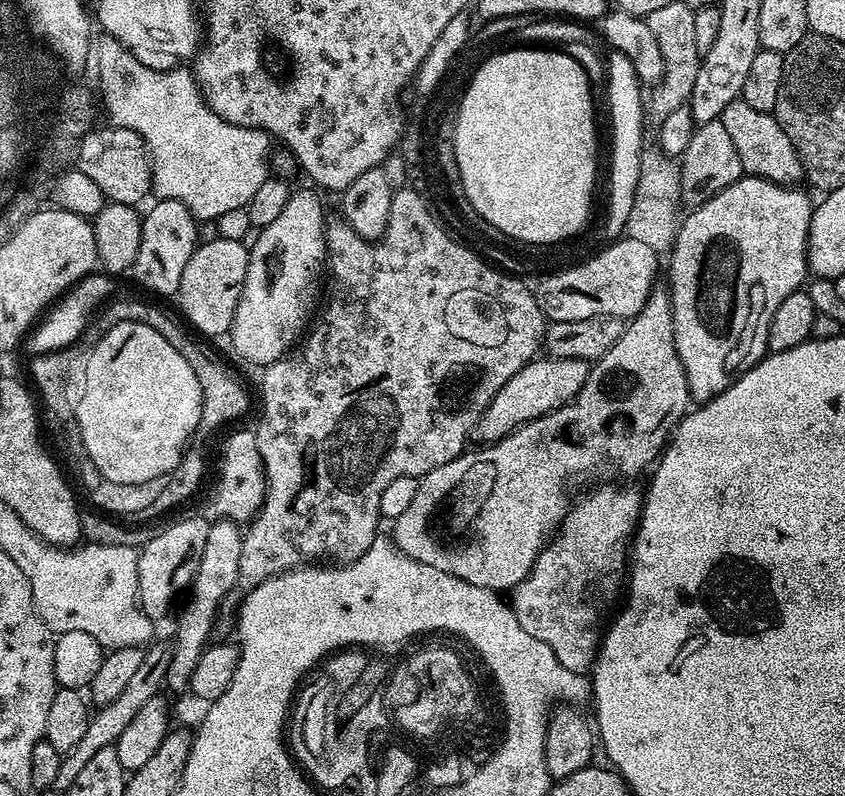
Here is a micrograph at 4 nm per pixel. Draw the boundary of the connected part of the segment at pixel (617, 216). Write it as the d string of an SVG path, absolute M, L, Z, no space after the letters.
M617 51L606 56L608 73L608 123L610 125L610 152L612 169L608 172L608 225L604 232L608 238L616 238L625 231L630 208L634 203L635 186L638 185L640 156L646 149L644 143L644 120L646 124L646 100L640 89L642 83L630 58Z

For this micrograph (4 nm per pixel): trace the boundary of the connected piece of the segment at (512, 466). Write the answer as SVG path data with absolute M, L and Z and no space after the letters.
M656 286L646 298L646 306L642 306L638 315L631 317L625 323L622 338L618 338L618 342L614 342L614 346L610 346L608 353L589 367L586 382L571 404L555 408L550 414L521 424L520 427L501 440L493 440L480 446L484 448L476 448L473 452L465 450L450 462L446 462L442 466L430 470L425 476L419 477L418 494L414 494L414 502L410 502L410 507L391 525L390 539L396 545L396 549L409 556L411 560L422 562L426 566L434 566L434 570L442 570L454 578L462 578L462 582L470 582L479 588L491 588L497 594L503 593L503 588L505 590L516 588L531 574L538 554L544 551L545 544L551 541L560 525L563 524L570 507L568 495L579 484L584 484L587 480L597 479L596 481L599 481L604 478L599 478L599 476L604 476L607 472L613 472L616 476L636 476L643 468L649 467L648 469L651 469L657 463L660 453L664 451L674 431L674 426L684 419L689 408L688 375L684 373L684 363L680 361L680 352L674 342L672 299L668 297L668 293L663 287Z

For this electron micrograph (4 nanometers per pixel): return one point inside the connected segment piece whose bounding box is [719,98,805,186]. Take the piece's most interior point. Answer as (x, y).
(763, 149)

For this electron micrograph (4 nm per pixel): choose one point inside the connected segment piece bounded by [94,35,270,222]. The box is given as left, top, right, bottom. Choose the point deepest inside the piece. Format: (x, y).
(211, 166)

